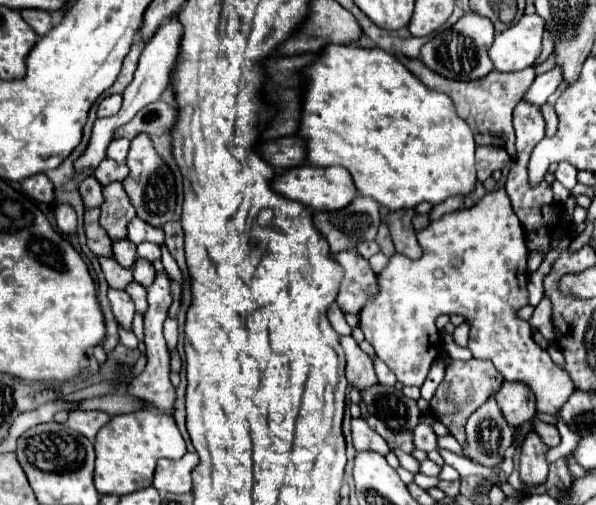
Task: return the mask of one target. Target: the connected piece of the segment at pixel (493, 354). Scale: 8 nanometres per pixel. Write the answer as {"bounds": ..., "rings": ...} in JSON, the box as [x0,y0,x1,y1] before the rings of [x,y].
{"bounds":[359,189,575,415],"rings":[[[505,189],[487,193],[477,205],[461,209],[449,215],[443,215],[437,221],[431,221],[423,231],[417,233],[417,241],[423,247],[423,259],[407,259],[401,253],[391,255],[387,267],[377,275],[379,291],[373,295],[363,311],[359,313],[359,323],[365,333],[365,339],[373,345],[377,357],[387,363],[395,373],[397,381],[403,385],[421,387],[429,375],[431,363],[439,356],[437,327],[435,319],[441,313],[463,315],[471,323],[468,348],[476,359],[489,359],[499,369],[507,381],[525,383],[537,401],[537,411],[557,415],[561,405],[573,393],[575,385],[565,369],[555,365],[545,349],[541,349],[531,335],[527,321],[517,319],[517,309],[527,305],[527,279],[525,273],[529,251],[525,247],[523,225],[517,219],[511,201],[507,199]]]}

